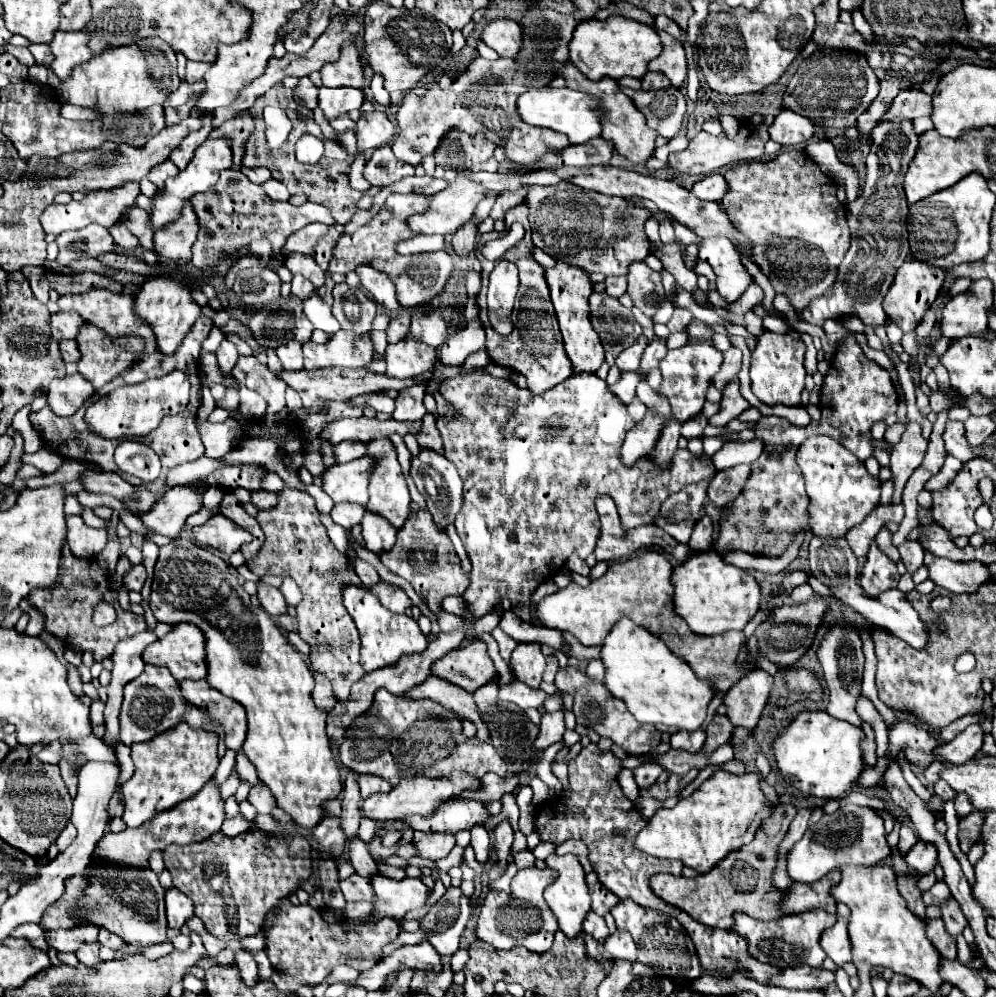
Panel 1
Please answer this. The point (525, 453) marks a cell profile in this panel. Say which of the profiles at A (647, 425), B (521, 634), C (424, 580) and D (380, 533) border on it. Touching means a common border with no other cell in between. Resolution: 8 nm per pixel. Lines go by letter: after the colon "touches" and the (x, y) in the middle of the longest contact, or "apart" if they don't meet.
A: touches (621, 447)
B: touches (521, 617)
C: touches (468, 584)
D: apart

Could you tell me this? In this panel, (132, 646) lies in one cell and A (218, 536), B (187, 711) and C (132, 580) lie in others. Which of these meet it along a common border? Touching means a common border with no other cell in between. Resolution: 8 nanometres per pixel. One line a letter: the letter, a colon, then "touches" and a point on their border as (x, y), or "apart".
A: apart
B: touches (123, 699)
C: apart

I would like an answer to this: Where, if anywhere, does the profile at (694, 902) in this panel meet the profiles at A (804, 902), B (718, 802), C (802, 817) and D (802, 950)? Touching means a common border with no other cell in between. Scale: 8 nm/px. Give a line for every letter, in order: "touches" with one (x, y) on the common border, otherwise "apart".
A: touches (778, 902)
B: touches (747, 844)
C: touches (785, 834)
D: touches (752, 917)

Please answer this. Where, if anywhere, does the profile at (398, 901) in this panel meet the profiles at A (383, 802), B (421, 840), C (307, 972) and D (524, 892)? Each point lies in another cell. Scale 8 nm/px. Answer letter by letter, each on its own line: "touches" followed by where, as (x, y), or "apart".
A: apart
B: apart
C: touches (385, 918)
D: apart

